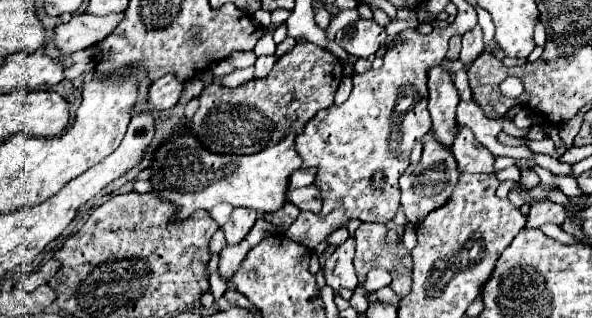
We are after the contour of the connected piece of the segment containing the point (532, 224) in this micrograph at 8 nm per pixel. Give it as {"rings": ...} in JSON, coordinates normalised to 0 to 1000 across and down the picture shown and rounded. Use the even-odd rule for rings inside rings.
{"rings":[[[900,629],[894,648],[897,648],[897,660],[894,660],[894,679],[890,679],[890,704],[887,704],[890,723],[914,717],[921,704],[948,711],[954,698],[954,686],[961,679],[958,648],[938,642],[938,635],[927,635],[927,629],[921,629],[921,635]]]}

